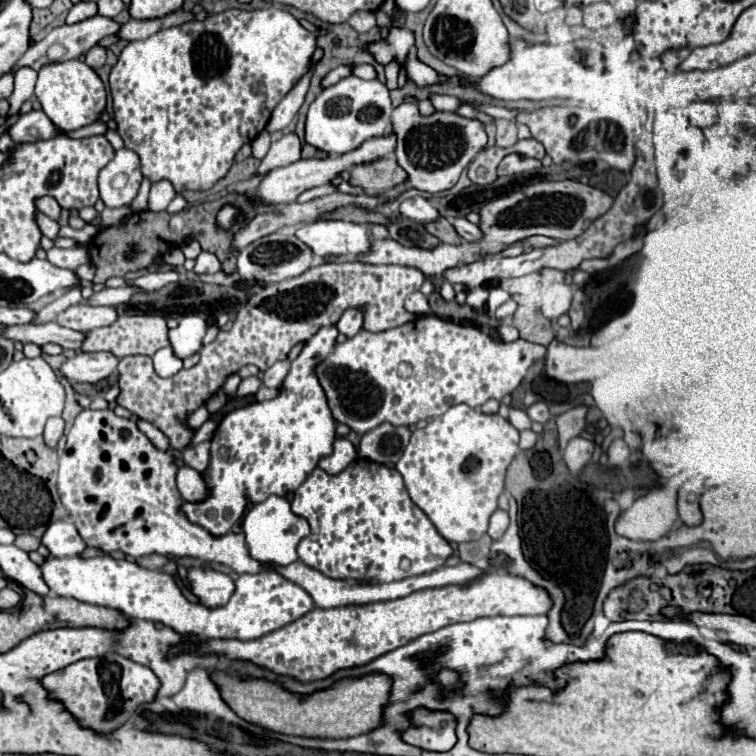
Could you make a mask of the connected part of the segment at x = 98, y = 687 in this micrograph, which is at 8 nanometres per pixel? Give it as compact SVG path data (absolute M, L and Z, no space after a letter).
M118 652L68 664L66 668L46 674L40 684L46 688L50 700L60 702L74 716L74 720L82 724L82 728L90 728L98 734L118 730L140 704L154 702L156 692L160 690L160 680L148 666L136 664Z

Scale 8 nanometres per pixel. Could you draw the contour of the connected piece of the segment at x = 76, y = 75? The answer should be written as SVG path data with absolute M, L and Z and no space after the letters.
M70 60L62 64L46 64L36 82L36 98L42 104L46 116L62 130L78 130L100 118L106 106L106 88L98 74L82 60Z

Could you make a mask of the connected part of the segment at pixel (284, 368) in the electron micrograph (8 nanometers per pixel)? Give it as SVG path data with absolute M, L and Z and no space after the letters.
M278 360L276 364L272 364L272 366L264 372L262 382L264 382L266 386L270 386L270 388L280 388L282 382L284 382L284 378L288 376L288 372L290 372L290 360Z

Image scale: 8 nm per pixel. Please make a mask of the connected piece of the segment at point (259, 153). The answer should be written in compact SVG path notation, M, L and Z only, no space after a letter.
M262 130L254 140L252 140L252 158L262 160L266 156L270 148L270 134L266 130Z

